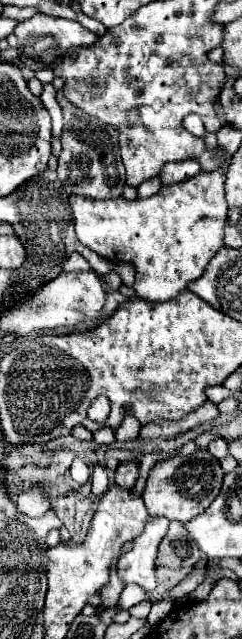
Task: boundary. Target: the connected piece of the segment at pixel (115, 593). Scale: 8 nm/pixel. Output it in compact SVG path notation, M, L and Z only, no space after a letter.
M114 563L114 569L110 569L110 585L106 585L106 589L102 589L102 593L100 593L102 603L96 607L96 613L102 613L102 609L116 609L122 589L124 589L124 585L122 585L122 579L118 577L116 563Z

